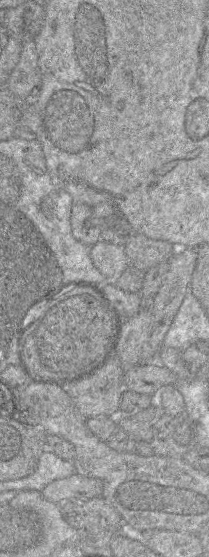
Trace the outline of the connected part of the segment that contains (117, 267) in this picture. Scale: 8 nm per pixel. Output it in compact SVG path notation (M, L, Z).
M102 239L90 247L90 256L94 266L107 281L116 279L129 266L124 246Z

